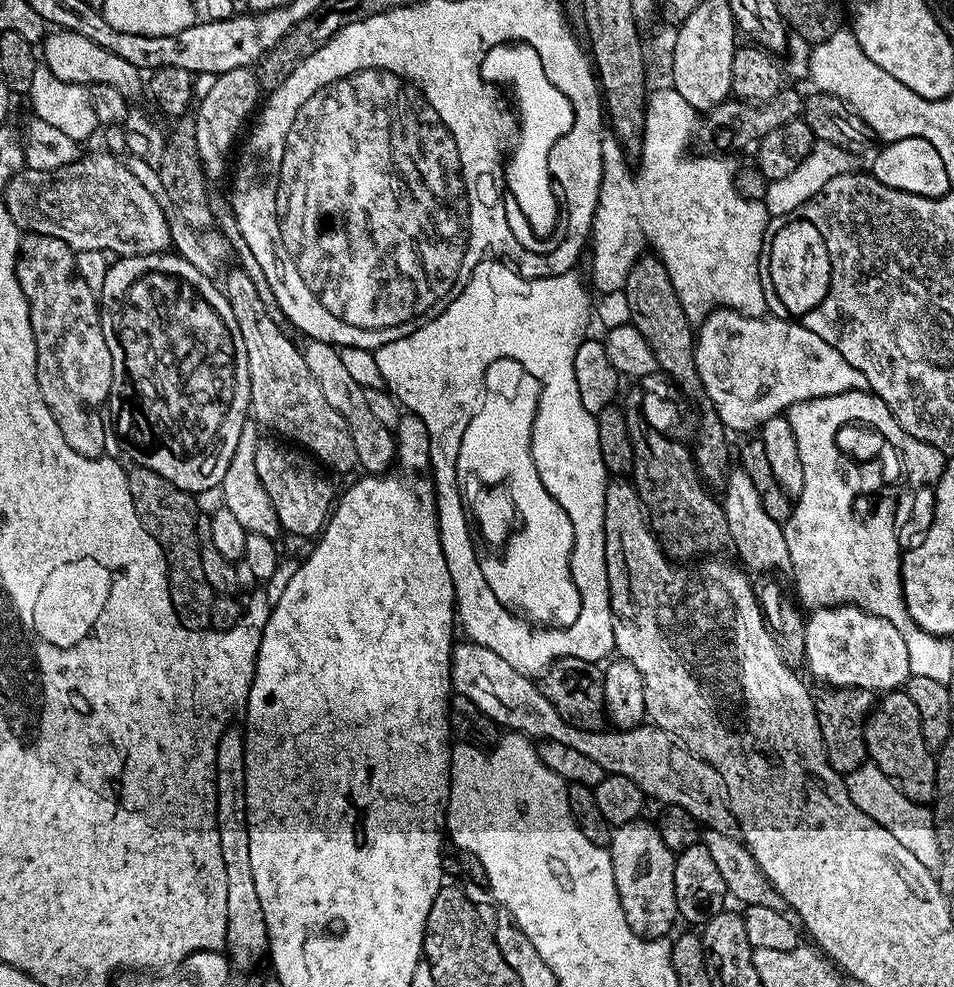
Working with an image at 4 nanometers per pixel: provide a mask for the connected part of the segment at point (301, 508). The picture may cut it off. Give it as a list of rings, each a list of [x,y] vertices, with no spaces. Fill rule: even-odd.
[[[263,437],[255,450],[255,469],[271,505],[278,514],[280,527],[296,536],[319,535],[336,500],[331,484],[319,474],[315,459],[302,450],[280,443],[275,437]]]

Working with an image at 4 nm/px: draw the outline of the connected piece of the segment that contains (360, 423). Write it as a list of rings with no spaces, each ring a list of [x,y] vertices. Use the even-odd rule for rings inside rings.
[[[305,339],[302,344],[304,361],[310,366],[310,374],[314,374],[314,382],[318,382],[326,402],[346,418],[346,426],[350,430],[350,438],[354,438],[354,454],[359,467],[368,474],[384,474],[396,462],[396,438],[393,429],[382,426],[381,420],[372,413],[366,402],[365,385],[356,381],[348,364],[339,356],[337,345],[327,344],[321,340]]]

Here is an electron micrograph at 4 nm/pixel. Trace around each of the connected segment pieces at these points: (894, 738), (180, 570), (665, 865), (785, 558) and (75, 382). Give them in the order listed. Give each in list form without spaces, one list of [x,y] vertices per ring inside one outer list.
[[[902,690],[885,692],[864,724],[868,760],[882,770],[896,789],[916,804],[931,805],[936,798],[936,756],[922,738],[922,722],[914,702]]]
[[[135,466],[127,469],[130,494],[134,498],[134,510],[146,530],[162,546],[168,567],[170,602],[178,618],[190,630],[205,631],[210,625],[210,606],[214,593],[202,570],[202,554],[198,542],[196,517],[198,509],[193,493],[184,492],[174,482],[166,482],[162,474]]]
[[[637,818],[612,829],[610,845],[614,866],[614,886],[618,886],[618,898],[626,914],[626,922],[634,934],[643,940],[659,940],[667,937],[672,923],[677,923],[676,899],[674,898],[674,853],[662,842],[655,823],[647,824]]]
[[[732,470],[729,471],[723,488],[724,513],[726,522],[730,526],[732,548],[740,555],[739,563],[752,574],[755,572],[787,573],[792,563],[790,550],[786,550],[784,529],[778,522],[774,522],[774,518],[770,518],[770,514],[766,514],[766,510],[762,507],[762,498],[758,498],[758,490],[754,490],[754,482],[750,482],[745,472]]]
[[[28,234],[21,239],[20,258],[15,261],[14,275],[22,286],[20,295],[30,310],[29,329],[36,335],[38,390],[42,390],[42,398],[46,406],[50,406],[50,414],[54,414],[54,422],[58,422],[58,430],[70,450],[78,450],[82,458],[103,456],[106,452],[104,443],[110,440],[110,432],[104,429],[102,402],[107,401],[112,391],[112,359],[108,338],[102,334],[97,293],[76,272],[74,249],[66,242],[49,236]]]

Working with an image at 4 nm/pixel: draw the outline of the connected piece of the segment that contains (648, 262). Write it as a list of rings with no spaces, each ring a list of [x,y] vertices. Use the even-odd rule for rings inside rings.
[[[655,254],[641,255],[630,270],[622,289],[630,302],[630,323],[650,342],[654,350],[656,367],[681,393],[700,396],[702,389],[696,369],[696,338],[693,321],[689,320],[682,302],[676,297],[670,274],[660,257]]]

